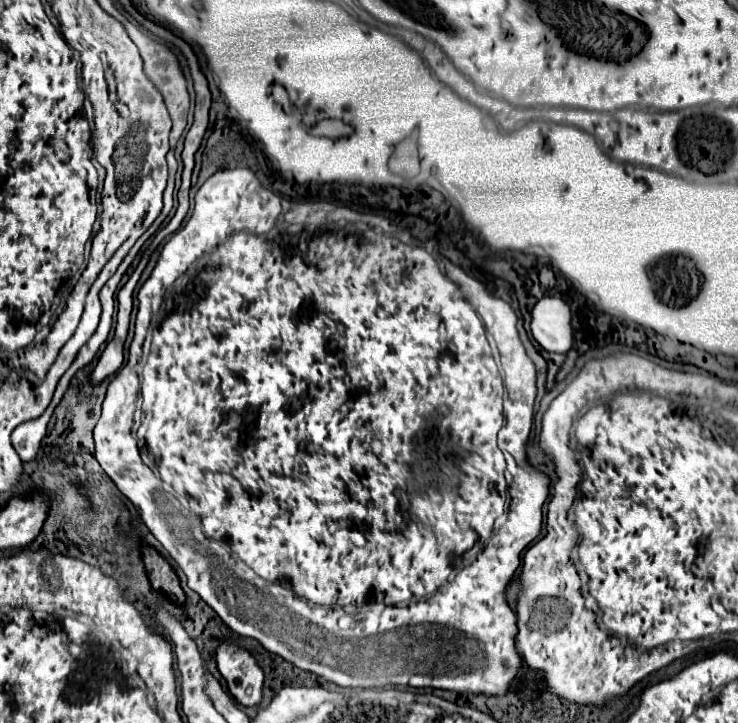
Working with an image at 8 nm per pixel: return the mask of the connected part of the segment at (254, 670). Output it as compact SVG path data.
M221 643L215 649L217 669L227 681L229 693L245 707L253 707L261 701L263 689L263 669L257 659L235 643Z

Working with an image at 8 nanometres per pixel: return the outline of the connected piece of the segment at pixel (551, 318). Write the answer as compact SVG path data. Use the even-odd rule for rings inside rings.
M541 297L531 311L531 335L549 353L567 353L573 343L571 309L559 297Z

